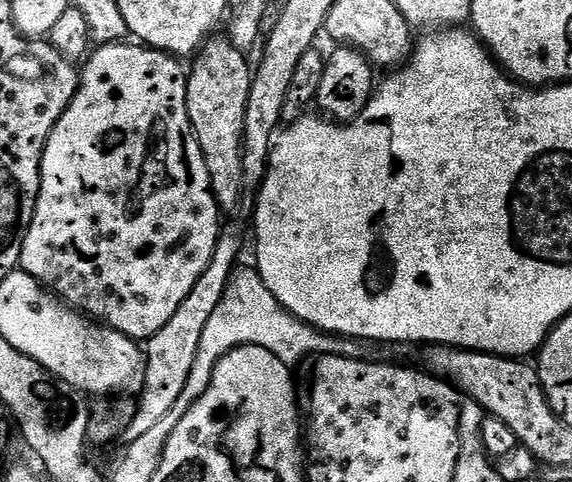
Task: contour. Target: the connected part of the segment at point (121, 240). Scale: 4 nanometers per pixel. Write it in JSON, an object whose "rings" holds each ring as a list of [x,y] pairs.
{"rings":[[[134,42],[104,44],[93,49],[92,55],[85,61],[80,72],[78,93],[72,98],[68,110],[56,122],[52,134],[46,140],[46,149],[42,155],[42,181],[38,191],[38,201],[30,229],[22,243],[21,271],[50,289],[59,300],[75,310],[89,314],[95,321],[105,327],[123,332],[135,342],[150,339],[176,310],[180,310],[180,302],[188,298],[188,290],[196,286],[200,274],[208,270],[208,262],[212,262],[212,254],[216,250],[220,223],[220,209],[214,191],[210,189],[208,166],[204,166],[204,154],[200,154],[200,142],[196,142],[196,134],[192,130],[192,122],[188,118],[188,102],[186,101],[187,69],[182,69],[183,61],[168,52],[160,52],[156,48],[139,46]]]}

